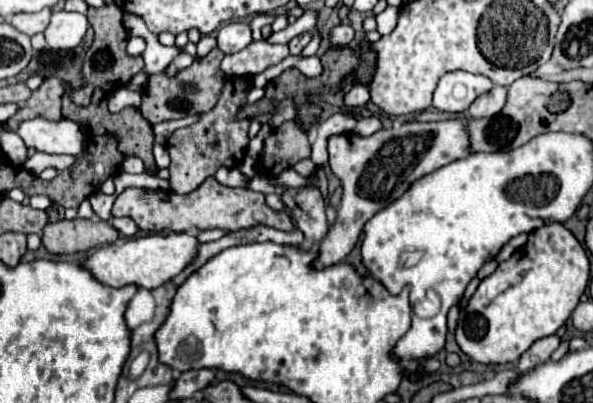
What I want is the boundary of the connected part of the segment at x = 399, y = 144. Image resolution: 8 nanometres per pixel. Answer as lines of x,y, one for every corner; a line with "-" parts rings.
442,120
442,122
404,122
388,130
364,138
358,134
340,134
328,140
330,168
342,182
342,200
338,204
338,218
330,226
328,236
318,244
316,268
342,262
356,242
360,240
364,224
396,198
400,198
414,180
446,166
452,160
464,158
472,152
468,142
468,120

